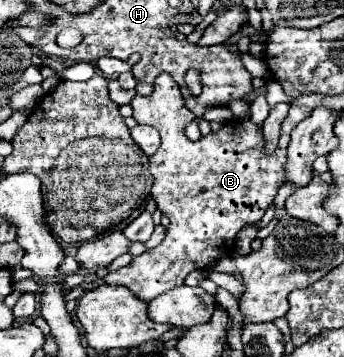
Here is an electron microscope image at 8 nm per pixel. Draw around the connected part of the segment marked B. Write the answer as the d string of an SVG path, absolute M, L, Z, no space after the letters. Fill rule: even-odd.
M251 120L227 122L219 132L211 132L197 142L189 140L187 136L161 136L159 150L149 158L149 172L153 176L151 196L155 198L157 208L171 220L165 240L159 246L133 258L131 264L109 272L105 282L113 286L127 286L137 298L149 302L157 294L183 286L183 280L189 272L211 268L217 260L233 252L237 234L243 226L259 222L263 218L279 186L283 184L285 162L287 146L279 147L278 142L273 154L265 154L262 131L257 130Z

